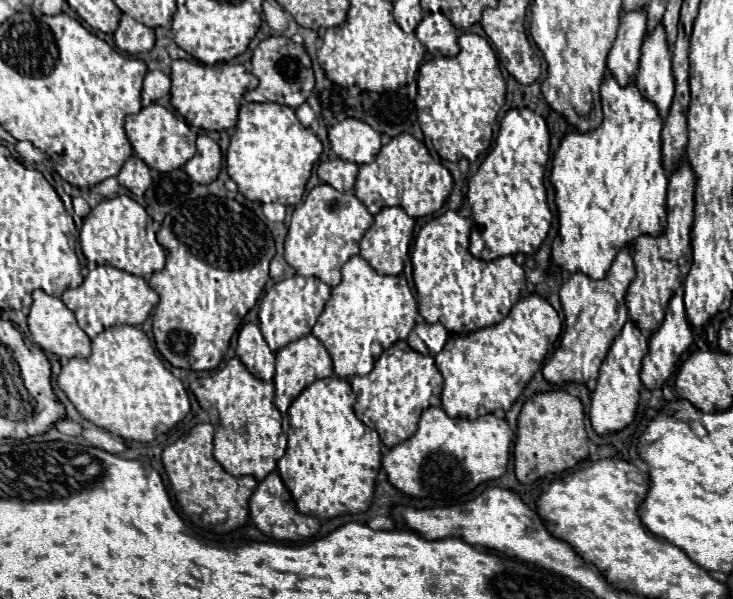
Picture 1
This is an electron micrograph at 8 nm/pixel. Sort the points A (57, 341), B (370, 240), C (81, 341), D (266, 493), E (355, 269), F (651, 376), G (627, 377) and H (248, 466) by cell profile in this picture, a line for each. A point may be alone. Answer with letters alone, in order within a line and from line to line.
A C
B
D
E
F
G
H

